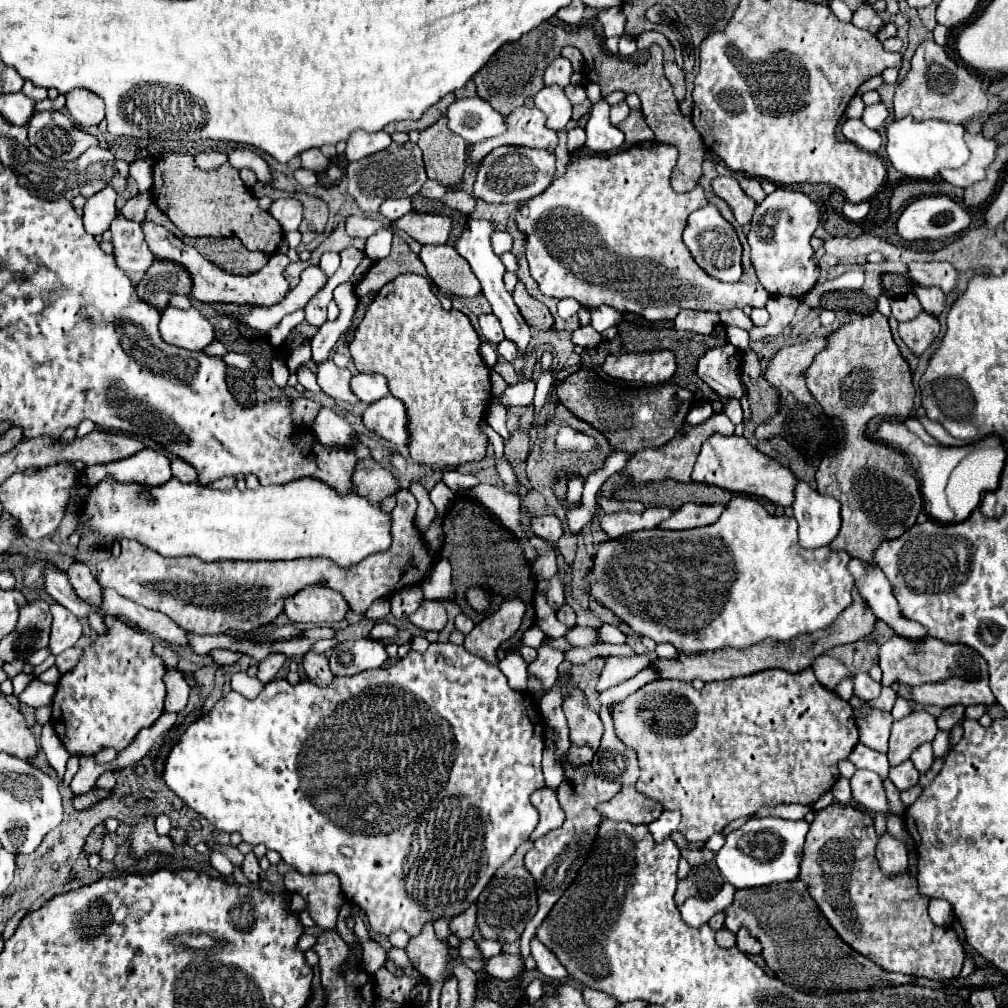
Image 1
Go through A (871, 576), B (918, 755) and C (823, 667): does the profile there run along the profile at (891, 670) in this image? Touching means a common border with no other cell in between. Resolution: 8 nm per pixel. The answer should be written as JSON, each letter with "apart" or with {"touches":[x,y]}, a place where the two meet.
{"A":{"touches":[910,639]},"B":"apart","C":"apart"}

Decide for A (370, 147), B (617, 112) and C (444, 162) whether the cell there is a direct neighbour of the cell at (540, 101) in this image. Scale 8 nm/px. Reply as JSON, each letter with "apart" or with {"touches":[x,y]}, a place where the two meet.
{"A":"apart","B":"apart","C":"apart"}

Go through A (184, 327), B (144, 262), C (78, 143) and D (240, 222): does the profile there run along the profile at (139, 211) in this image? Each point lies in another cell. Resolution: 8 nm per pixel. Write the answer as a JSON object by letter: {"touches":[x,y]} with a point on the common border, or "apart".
{"A":"apart","B":{"touches":[127,217]},"C":"apart","D":{"touches":[152,197]}}

